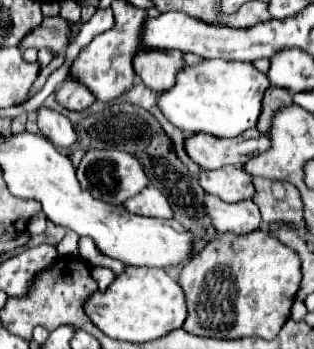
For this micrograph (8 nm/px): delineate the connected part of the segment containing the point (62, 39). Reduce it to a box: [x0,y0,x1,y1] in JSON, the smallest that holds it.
[20,17,70,53]

